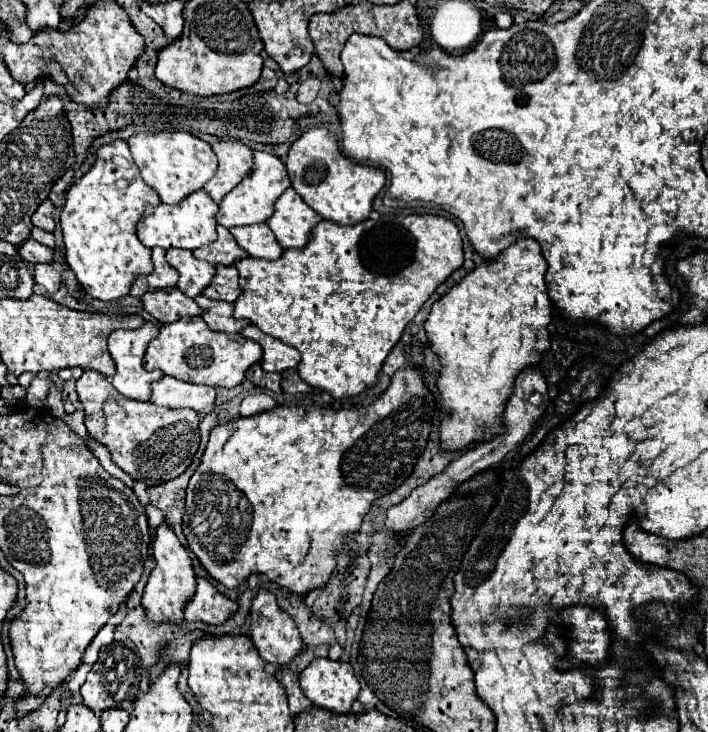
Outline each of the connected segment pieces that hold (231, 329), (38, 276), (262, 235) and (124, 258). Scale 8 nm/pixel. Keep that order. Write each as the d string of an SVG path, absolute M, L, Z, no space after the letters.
M199 295L197 305L203 309L203 319L213 331L223 333L241 333L243 327L247 327L247 319L235 319L233 317L233 305L225 301L213 301L203 295Z
M55 251L55 263L51 265L35 265L35 281L39 285L43 285L47 289L49 295L53 295L59 285L61 285L61 269L63 269L63 259L61 259L61 251Z
M265 223L233 227L231 235L251 257L279 259L283 255L283 247L279 247L275 235L269 231L269 225Z
M119 139L103 145L95 165L69 187L61 211L65 261L89 297L101 301L125 297L137 277L149 275L153 269L151 249L139 241L137 221L147 205L159 203L159 195L143 183L129 145Z

